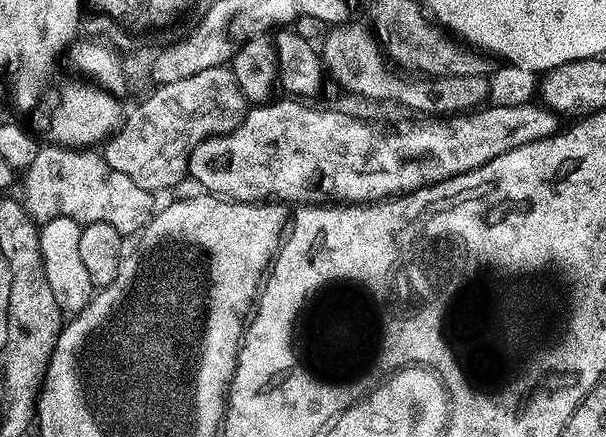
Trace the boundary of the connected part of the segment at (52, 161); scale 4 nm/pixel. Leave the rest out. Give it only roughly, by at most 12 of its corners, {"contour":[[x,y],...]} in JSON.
{"contour":[[39,147],[24,169],[35,221],[141,233],[155,193],[97,151]]}

